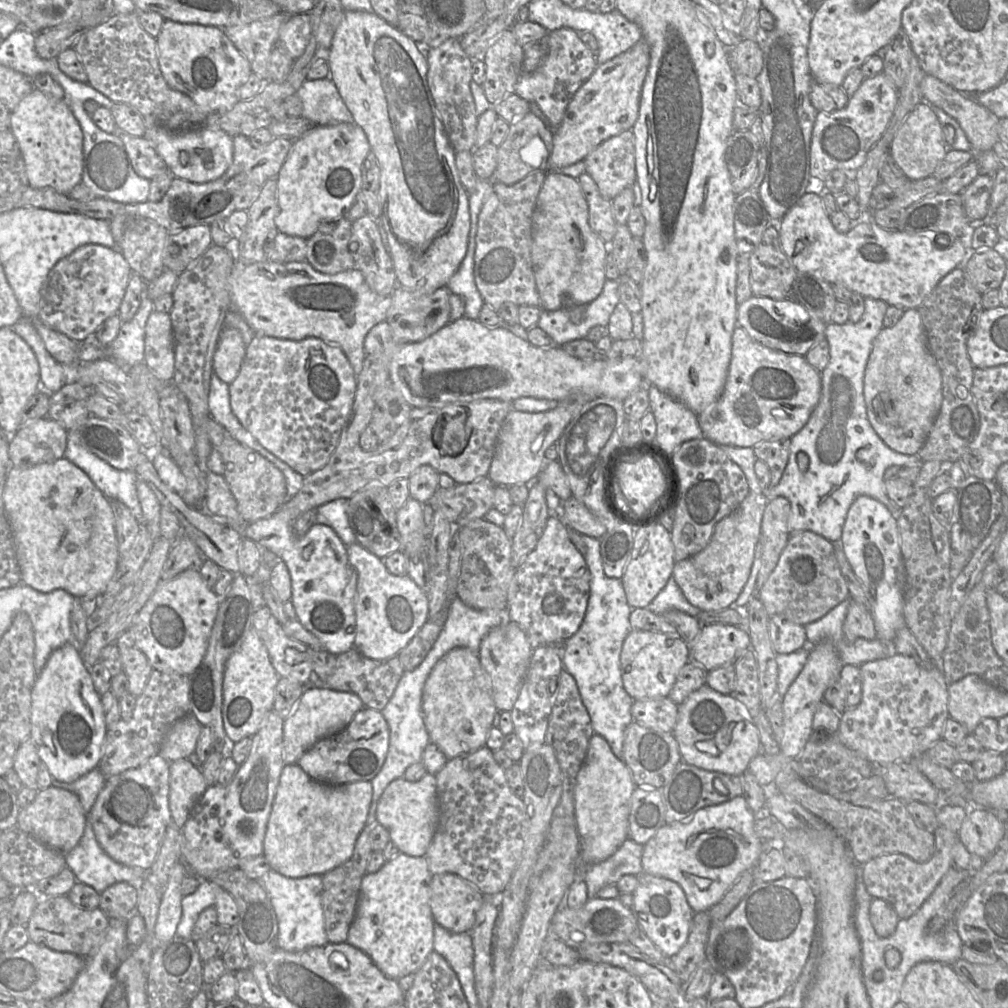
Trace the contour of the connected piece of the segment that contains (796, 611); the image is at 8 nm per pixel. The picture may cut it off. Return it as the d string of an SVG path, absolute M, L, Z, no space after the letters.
M809 530L792 531L778 563L759 592L768 616L781 615L805 626L825 616L850 598L841 574L836 547L823 536Z

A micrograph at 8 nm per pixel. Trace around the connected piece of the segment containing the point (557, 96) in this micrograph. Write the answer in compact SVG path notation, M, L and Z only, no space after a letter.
M571 28L549 31L537 43L546 43L546 57L535 71L522 72L515 85L515 94L535 103L546 116L548 125L555 130L562 123L574 94L596 69L596 55L581 40L580 34Z

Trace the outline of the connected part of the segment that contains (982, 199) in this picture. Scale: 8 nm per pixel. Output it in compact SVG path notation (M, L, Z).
M979 174L960 194L969 220L983 219L988 213L994 175Z

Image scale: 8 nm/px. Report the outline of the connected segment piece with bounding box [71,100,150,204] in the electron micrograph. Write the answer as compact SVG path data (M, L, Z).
M71 101L85 131L81 183L91 191L95 198L106 198L122 204L137 204L147 201L150 180L135 173L122 141L113 133L104 132L93 123L91 115L87 114L83 108L84 102Z

